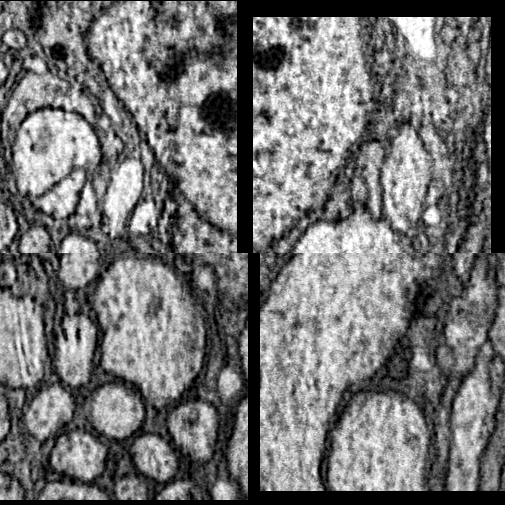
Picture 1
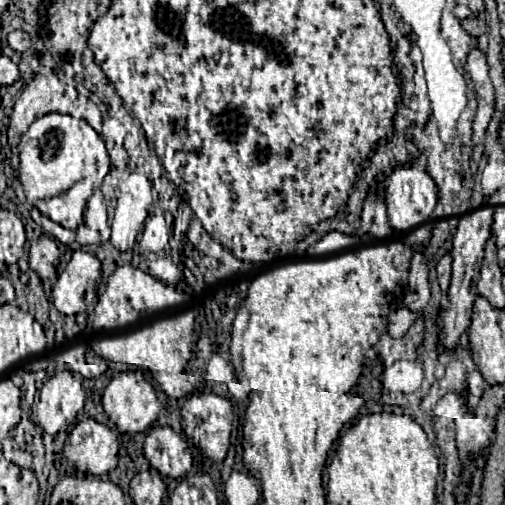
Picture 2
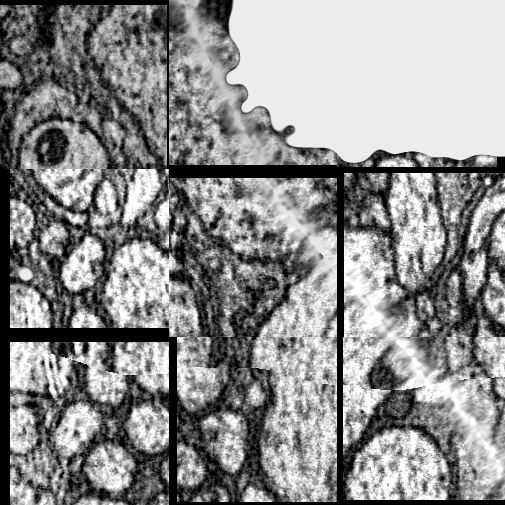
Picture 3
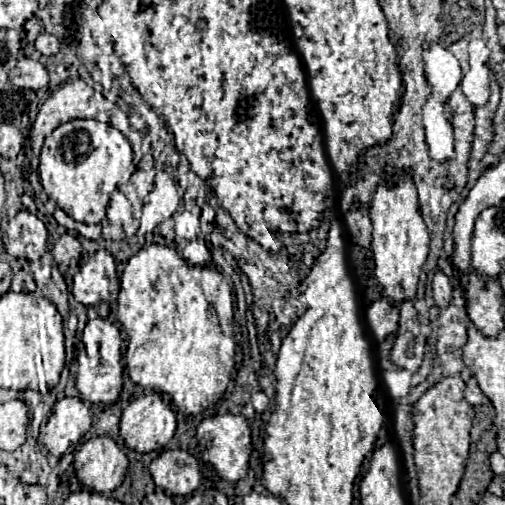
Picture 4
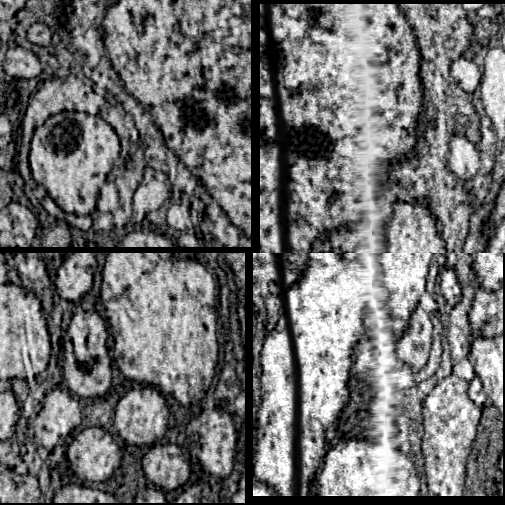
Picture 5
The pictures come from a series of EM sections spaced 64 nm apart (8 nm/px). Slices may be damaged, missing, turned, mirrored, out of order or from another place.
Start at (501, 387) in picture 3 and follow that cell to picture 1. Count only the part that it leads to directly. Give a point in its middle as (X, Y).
(498, 364)

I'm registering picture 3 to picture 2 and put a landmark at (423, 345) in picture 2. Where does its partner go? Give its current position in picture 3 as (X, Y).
(427, 345)

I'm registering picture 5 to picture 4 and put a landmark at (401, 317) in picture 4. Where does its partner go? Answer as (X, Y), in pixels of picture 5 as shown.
(411, 309)

